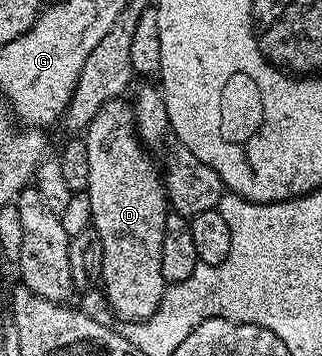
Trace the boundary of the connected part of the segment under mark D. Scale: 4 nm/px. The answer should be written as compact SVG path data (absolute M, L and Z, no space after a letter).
M116 99L105 103L88 123L85 140L89 151L89 183L86 192L92 208L91 224L101 235L103 248L103 275L101 289L107 292L111 309L120 317L120 322L145 321L157 311L163 298L165 282L161 271L161 247L165 219L169 212L164 178L155 170L148 150L135 130L135 110L126 100Z

